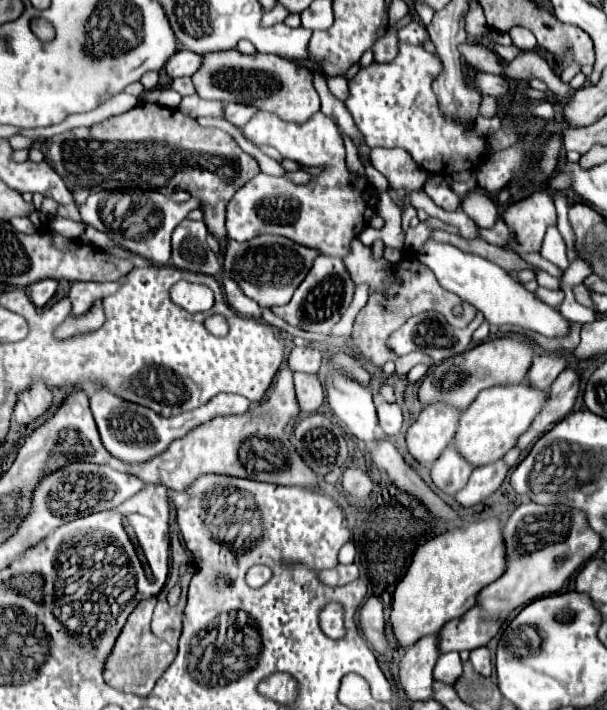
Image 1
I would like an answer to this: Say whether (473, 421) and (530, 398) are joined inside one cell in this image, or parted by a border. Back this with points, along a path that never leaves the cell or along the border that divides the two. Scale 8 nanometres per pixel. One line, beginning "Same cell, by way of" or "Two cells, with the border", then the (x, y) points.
Same cell, by way of (502, 410)

